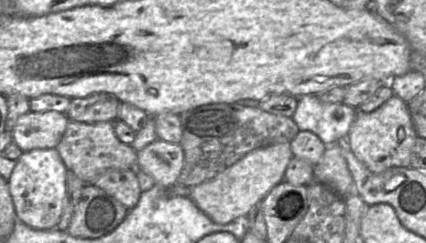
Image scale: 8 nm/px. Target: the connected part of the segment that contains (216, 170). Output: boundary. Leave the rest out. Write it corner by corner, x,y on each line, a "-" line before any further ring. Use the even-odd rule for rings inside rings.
238,102
206,104
179,116
182,125
179,144
184,160
177,183
187,187
211,180
254,149
290,142
299,132
291,117
271,114
259,107
247,107

